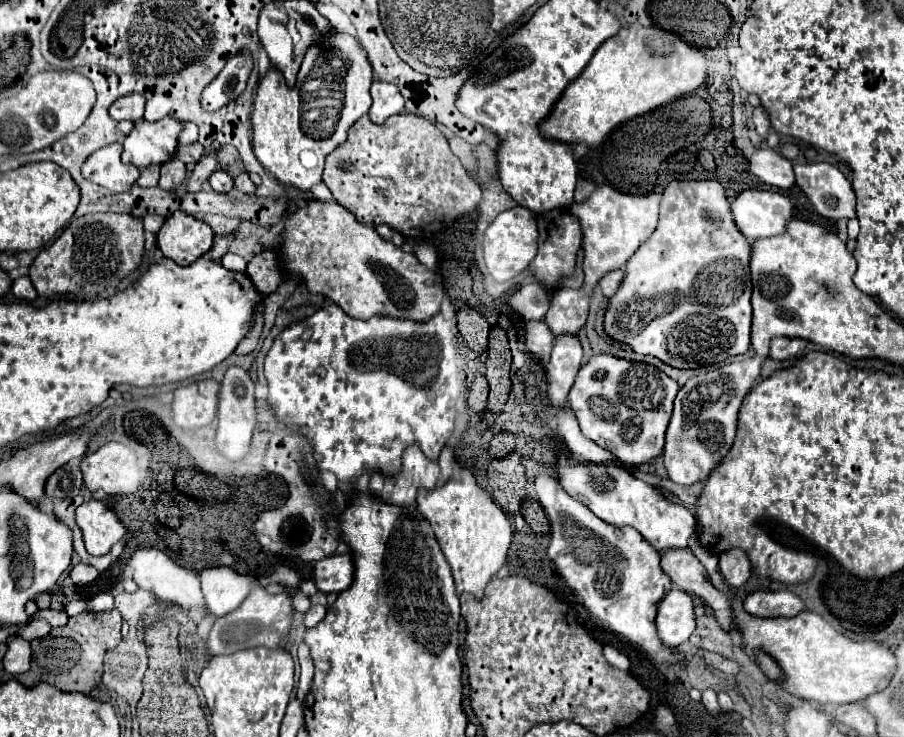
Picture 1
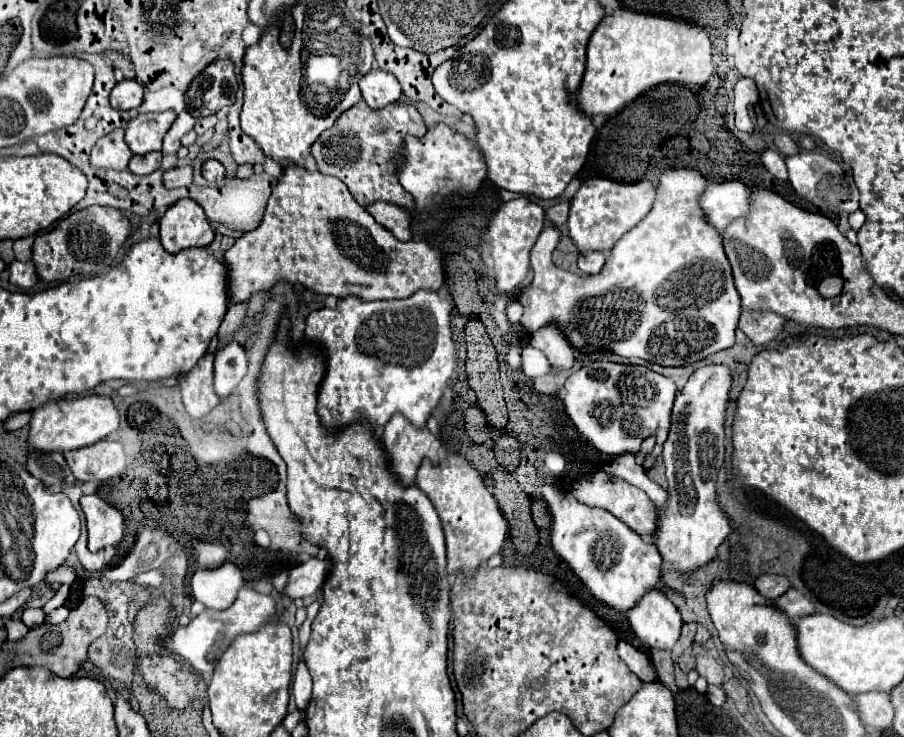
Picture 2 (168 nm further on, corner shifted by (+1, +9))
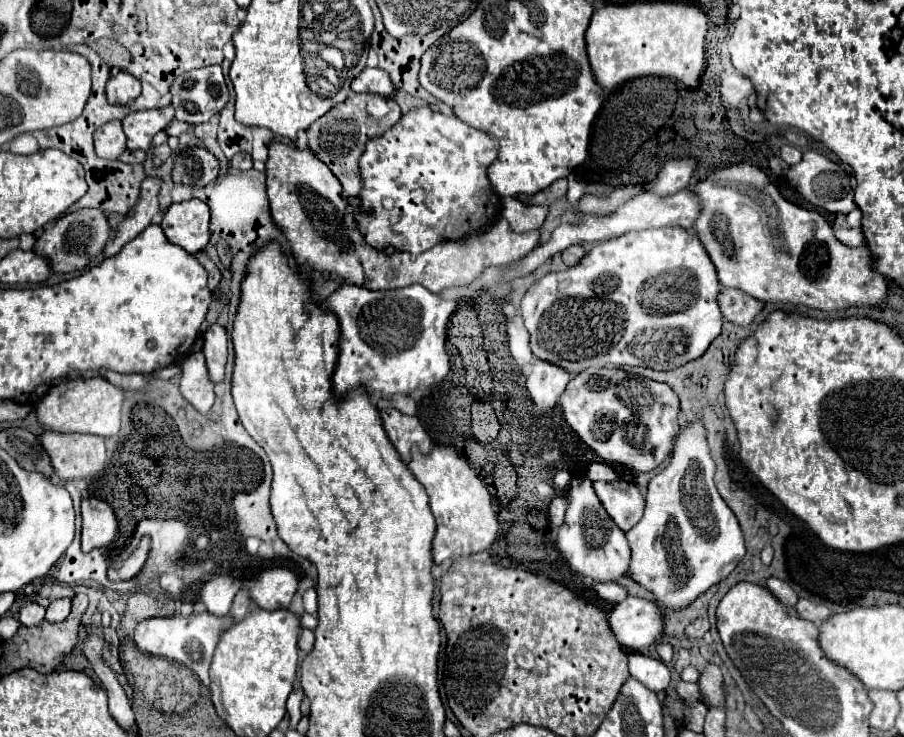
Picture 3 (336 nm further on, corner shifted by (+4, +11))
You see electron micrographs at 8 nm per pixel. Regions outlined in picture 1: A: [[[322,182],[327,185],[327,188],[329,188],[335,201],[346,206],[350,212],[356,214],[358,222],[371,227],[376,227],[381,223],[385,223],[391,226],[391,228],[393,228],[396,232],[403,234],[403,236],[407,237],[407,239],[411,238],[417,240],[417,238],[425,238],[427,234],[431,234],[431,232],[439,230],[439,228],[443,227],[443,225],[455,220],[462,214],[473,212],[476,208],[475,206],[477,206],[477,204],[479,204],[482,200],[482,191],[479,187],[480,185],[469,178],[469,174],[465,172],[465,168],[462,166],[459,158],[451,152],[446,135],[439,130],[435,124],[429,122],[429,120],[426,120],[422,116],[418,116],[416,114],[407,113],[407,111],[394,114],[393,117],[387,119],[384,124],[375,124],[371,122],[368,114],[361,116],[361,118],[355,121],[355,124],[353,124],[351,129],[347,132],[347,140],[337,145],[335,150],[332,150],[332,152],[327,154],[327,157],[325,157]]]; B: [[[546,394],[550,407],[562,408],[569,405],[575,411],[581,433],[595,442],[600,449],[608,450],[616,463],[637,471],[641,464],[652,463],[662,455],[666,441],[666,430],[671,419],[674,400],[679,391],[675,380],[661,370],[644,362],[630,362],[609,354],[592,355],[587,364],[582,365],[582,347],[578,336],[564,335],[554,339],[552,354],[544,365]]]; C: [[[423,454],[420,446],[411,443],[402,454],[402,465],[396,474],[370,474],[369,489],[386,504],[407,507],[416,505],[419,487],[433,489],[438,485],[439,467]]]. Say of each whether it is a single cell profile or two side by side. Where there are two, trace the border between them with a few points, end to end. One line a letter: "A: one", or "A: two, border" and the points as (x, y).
A: one
B: two, border (582, 365), (578, 369), (567, 392), (567, 403)
C: one

